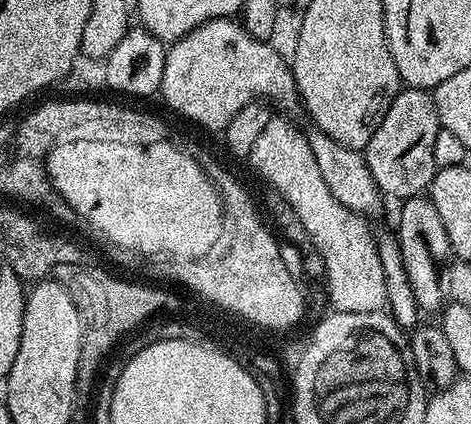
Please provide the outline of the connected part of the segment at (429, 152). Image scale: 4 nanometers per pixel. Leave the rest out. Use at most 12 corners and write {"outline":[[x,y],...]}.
{"outline":[[402,87],[363,149],[404,202],[438,170],[432,95]]}

